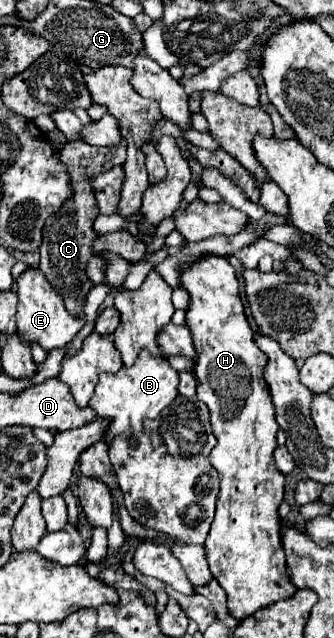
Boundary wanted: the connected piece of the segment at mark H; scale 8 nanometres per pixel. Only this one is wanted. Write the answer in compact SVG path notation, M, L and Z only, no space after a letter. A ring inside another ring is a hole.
M205 257L195 265L187 265L181 273L181 285L191 295L191 305L187 309L187 327L193 333L197 361L195 361L195 377L197 377L197 397L211 411L211 425L217 437L217 445L213 447L209 461L219 473L221 489L217 495L217 513L211 523L211 531L205 541L205 555L209 569L217 583L227 591L227 609L229 613L241 621L251 613L287 599L295 595L295 585L291 585L285 553L281 547L281 517L277 513L283 501L285 477L275 469L273 451L277 447L277 431L279 425L275 421L271 391L263 381L263 367L267 357L253 341L253 329L245 317L245 309L239 295L239 281L235 277L235 269L229 265L227 257Z

